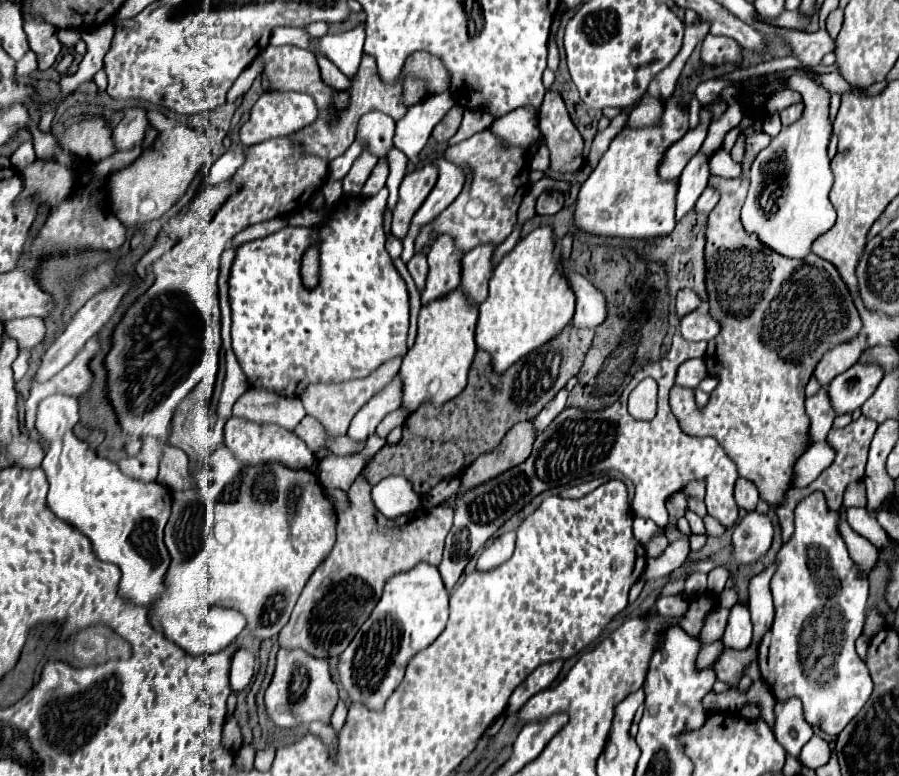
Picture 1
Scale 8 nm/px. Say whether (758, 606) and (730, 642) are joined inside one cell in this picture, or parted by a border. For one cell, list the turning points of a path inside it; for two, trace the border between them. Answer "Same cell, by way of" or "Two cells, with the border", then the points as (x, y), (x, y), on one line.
Two cells, with the border (747, 606), (750, 612), (751, 622), (753, 625), (753, 637), (750, 647)

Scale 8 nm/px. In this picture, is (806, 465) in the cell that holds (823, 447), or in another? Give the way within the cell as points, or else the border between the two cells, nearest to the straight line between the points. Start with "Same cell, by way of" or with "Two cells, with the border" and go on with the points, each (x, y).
Same cell, by way of (813, 457)

